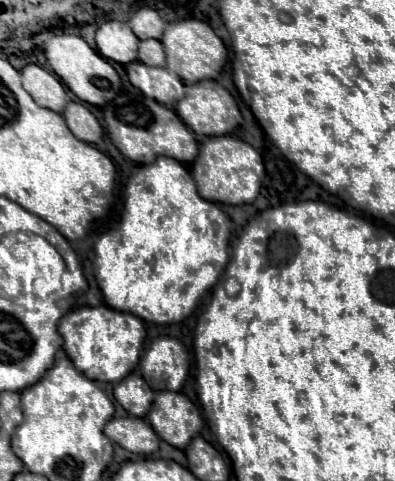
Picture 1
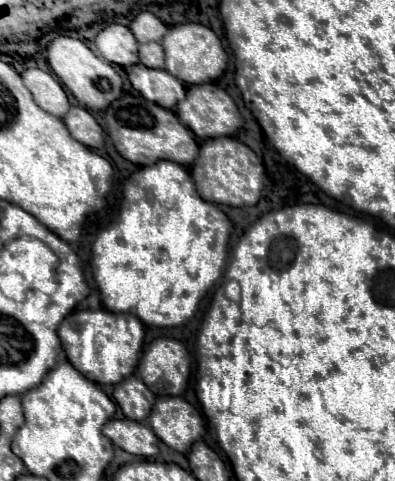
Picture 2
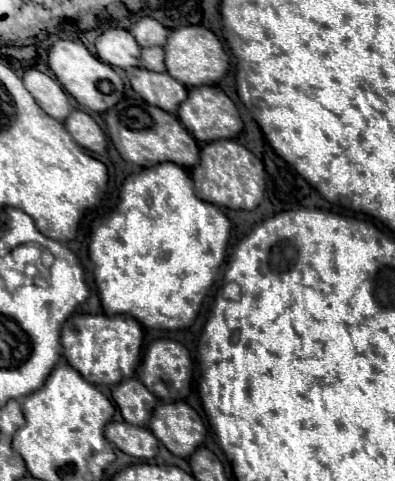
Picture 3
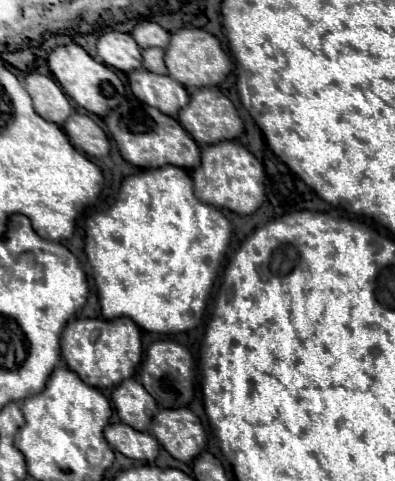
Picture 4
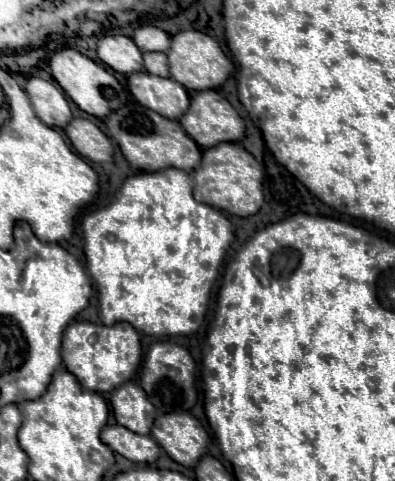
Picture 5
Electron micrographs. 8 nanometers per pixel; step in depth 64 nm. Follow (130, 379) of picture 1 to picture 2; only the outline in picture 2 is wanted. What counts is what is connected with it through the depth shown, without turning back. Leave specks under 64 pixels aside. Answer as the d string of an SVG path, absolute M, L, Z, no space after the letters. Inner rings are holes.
M128 376L128 380L116 384L112 396L122 408L124 416L136 422L144 422L156 402L156 396L148 390L148 386L138 376Z

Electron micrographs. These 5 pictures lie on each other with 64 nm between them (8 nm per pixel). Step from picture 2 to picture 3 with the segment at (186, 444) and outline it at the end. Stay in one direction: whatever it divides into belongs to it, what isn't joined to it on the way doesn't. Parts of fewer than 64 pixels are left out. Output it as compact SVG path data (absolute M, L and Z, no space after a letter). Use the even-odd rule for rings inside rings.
M186 402L156 406L150 430L174 456L180 458L188 458L204 442L206 434L202 418Z

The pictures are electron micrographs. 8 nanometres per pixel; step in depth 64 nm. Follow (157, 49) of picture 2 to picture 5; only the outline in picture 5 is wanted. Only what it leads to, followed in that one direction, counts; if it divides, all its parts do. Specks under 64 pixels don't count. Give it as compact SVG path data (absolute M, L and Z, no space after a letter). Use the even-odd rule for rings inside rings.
M146 52L144 54L144 68L154 76L170 76L168 74L168 58L162 52Z

